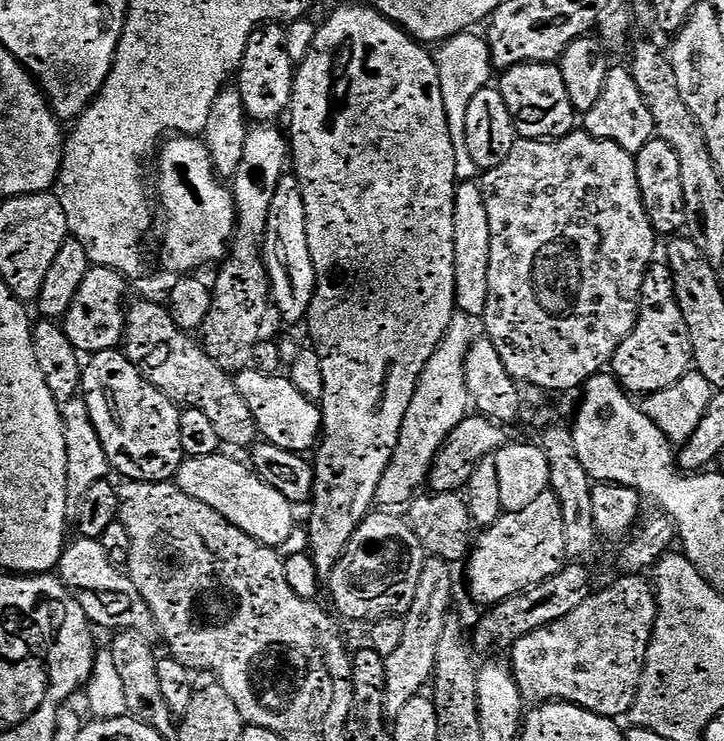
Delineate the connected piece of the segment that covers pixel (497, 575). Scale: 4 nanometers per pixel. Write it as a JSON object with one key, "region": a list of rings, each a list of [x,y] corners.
{"region":[[[551,491],[542,493],[526,510],[504,512],[494,526],[475,537],[467,557],[468,592],[480,604],[495,606],[560,572],[566,564],[562,512]]]}

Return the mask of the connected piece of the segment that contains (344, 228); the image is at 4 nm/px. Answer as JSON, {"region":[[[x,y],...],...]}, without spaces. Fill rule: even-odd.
{"region":[[[361,4],[354,5],[353,8],[340,8],[337,12],[332,12],[328,16],[328,21],[321,26],[316,32],[316,41],[312,44],[312,53],[305,58],[304,61],[299,61],[298,67],[294,72],[294,83],[292,85],[292,103],[290,105],[290,116],[292,112],[292,132],[290,131],[290,164],[294,169],[294,175],[297,182],[300,183],[300,193],[302,194],[302,202],[304,203],[305,218],[306,218],[306,242],[310,248],[310,258],[314,262],[314,270],[316,271],[316,293],[312,299],[312,305],[306,317],[306,329],[312,335],[311,347],[317,354],[317,358],[321,362],[322,372],[322,386],[324,387],[324,399],[322,401],[322,435],[318,441],[318,447],[315,449],[314,457],[314,483],[312,485],[312,498],[310,501],[310,509],[312,513],[308,516],[308,526],[306,525],[306,533],[308,535],[308,549],[310,557],[312,556],[312,564],[317,568],[321,574],[331,572],[336,560],[339,556],[344,554],[346,546],[350,542],[350,538],[354,534],[354,530],[362,521],[364,517],[373,511],[375,492],[379,486],[380,478],[383,472],[387,470],[391,456],[394,454],[395,446],[398,444],[399,431],[402,430],[402,422],[406,416],[406,412],[410,407],[411,399],[414,398],[416,384],[419,382],[420,375],[426,369],[426,364],[434,354],[436,348],[443,342],[444,335],[447,332],[447,327],[450,326],[451,316],[457,310],[455,302],[455,274],[454,274],[454,202],[453,191],[454,185],[457,183],[455,176],[455,152],[454,143],[451,142],[450,126],[447,124],[446,110],[443,109],[442,91],[439,86],[438,70],[436,69],[436,62],[433,53],[429,51],[425,45],[415,41],[403,29],[393,24],[391,20],[385,19],[379,12],[372,8],[363,6]],[[348,43],[348,49],[344,52],[344,77],[333,86],[332,89],[324,88],[324,84],[320,81],[320,67],[328,60],[328,55],[332,52],[332,44]]]}

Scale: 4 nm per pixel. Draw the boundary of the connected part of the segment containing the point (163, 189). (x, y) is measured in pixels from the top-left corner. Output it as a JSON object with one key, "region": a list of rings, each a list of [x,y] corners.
{"region":[[[177,135],[159,149],[159,156],[160,181],[154,188],[160,191],[160,204],[164,207],[161,262],[170,271],[180,272],[176,274],[192,274],[203,264],[223,261],[236,228],[236,203],[232,201],[231,187],[216,177],[203,139]]]}

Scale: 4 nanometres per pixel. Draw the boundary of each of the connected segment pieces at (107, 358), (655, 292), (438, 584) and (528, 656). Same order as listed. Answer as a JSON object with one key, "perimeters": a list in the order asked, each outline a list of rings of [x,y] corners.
{"perimeters":[[[[123,351],[98,352],[82,368],[82,399],[106,452],[109,469],[125,481],[162,484],[175,477],[186,459],[178,434],[181,409],[159,392]]],[[[653,263],[640,289],[634,330],[630,330],[630,334],[612,355],[611,375],[619,380],[625,392],[643,398],[674,386],[674,382],[689,372],[691,360],[692,337],[688,334],[686,318],[682,318],[676,296],[672,293],[672,277],[663,263]]],[[[428,558],[418,574],[418,594],[414,594],[414,603],[402,617],[402,646],[385,659],[385,710],[389,717],[395,718],[410,698],[421,695],[435,673],[438,642],[452,608],[452,568],[449,561]]],[[[621,575],[618,580],[614,581],[609,588],[604,588],[601,592],[595,591],[588,595],[585,601],[582,602],[576,610],[570,611],[564,618],[560,618],[554,623],[542,626],[540,629],[534,630],[532,633],[526,634],[523,638],[511,646],[512,660],[510,659],[510,671],[513,679],[516,680],[518,690],[522,694],[522,698],[529,705],[536,706],[541,702],[559,702],[561,704],[576,704],[580,708],[586,709],[588,712],[593,712],[599,716],[607,716],[609,718],[617,718],[616,716],[627,717],[632,711],[636,695],[640,689],[640,679],[644,673],[644,663],[646,662],[646,654],[648,647],[652,641],[652,631],[656,625],[656,593],[653,585],[648,584],[643,575]]]]}

